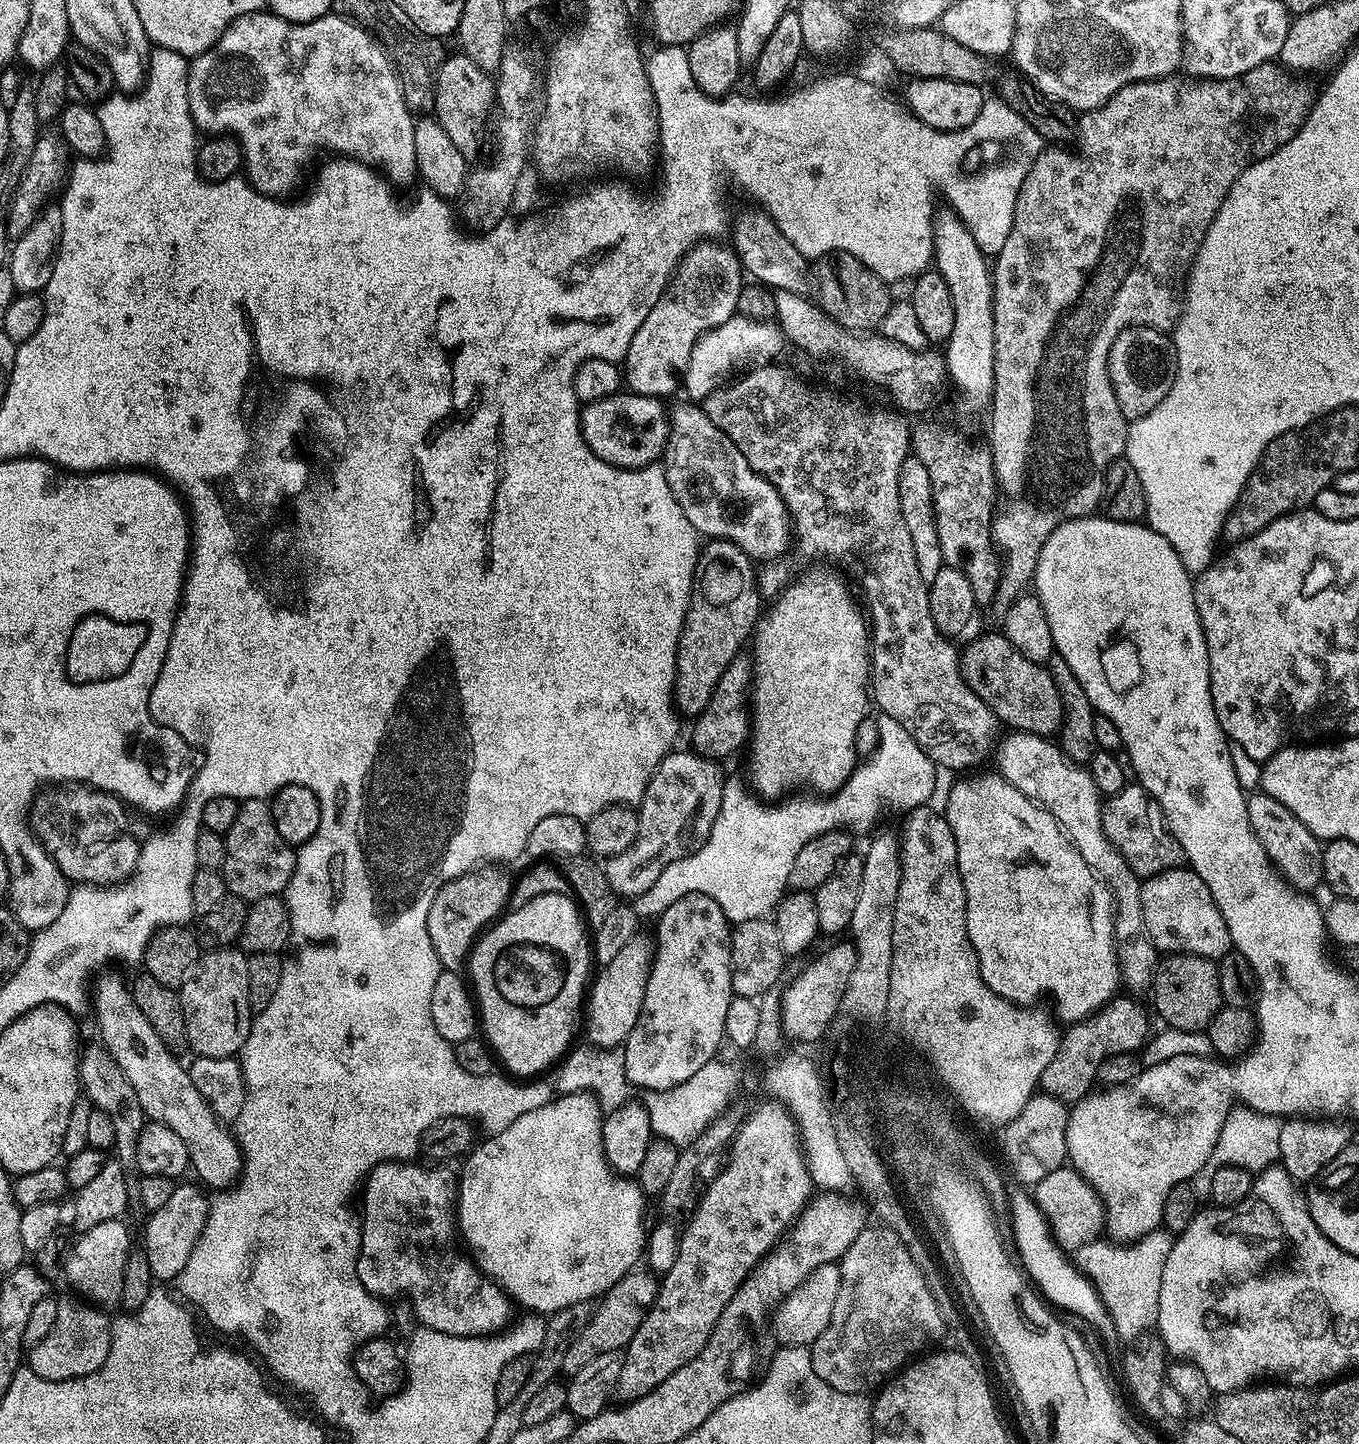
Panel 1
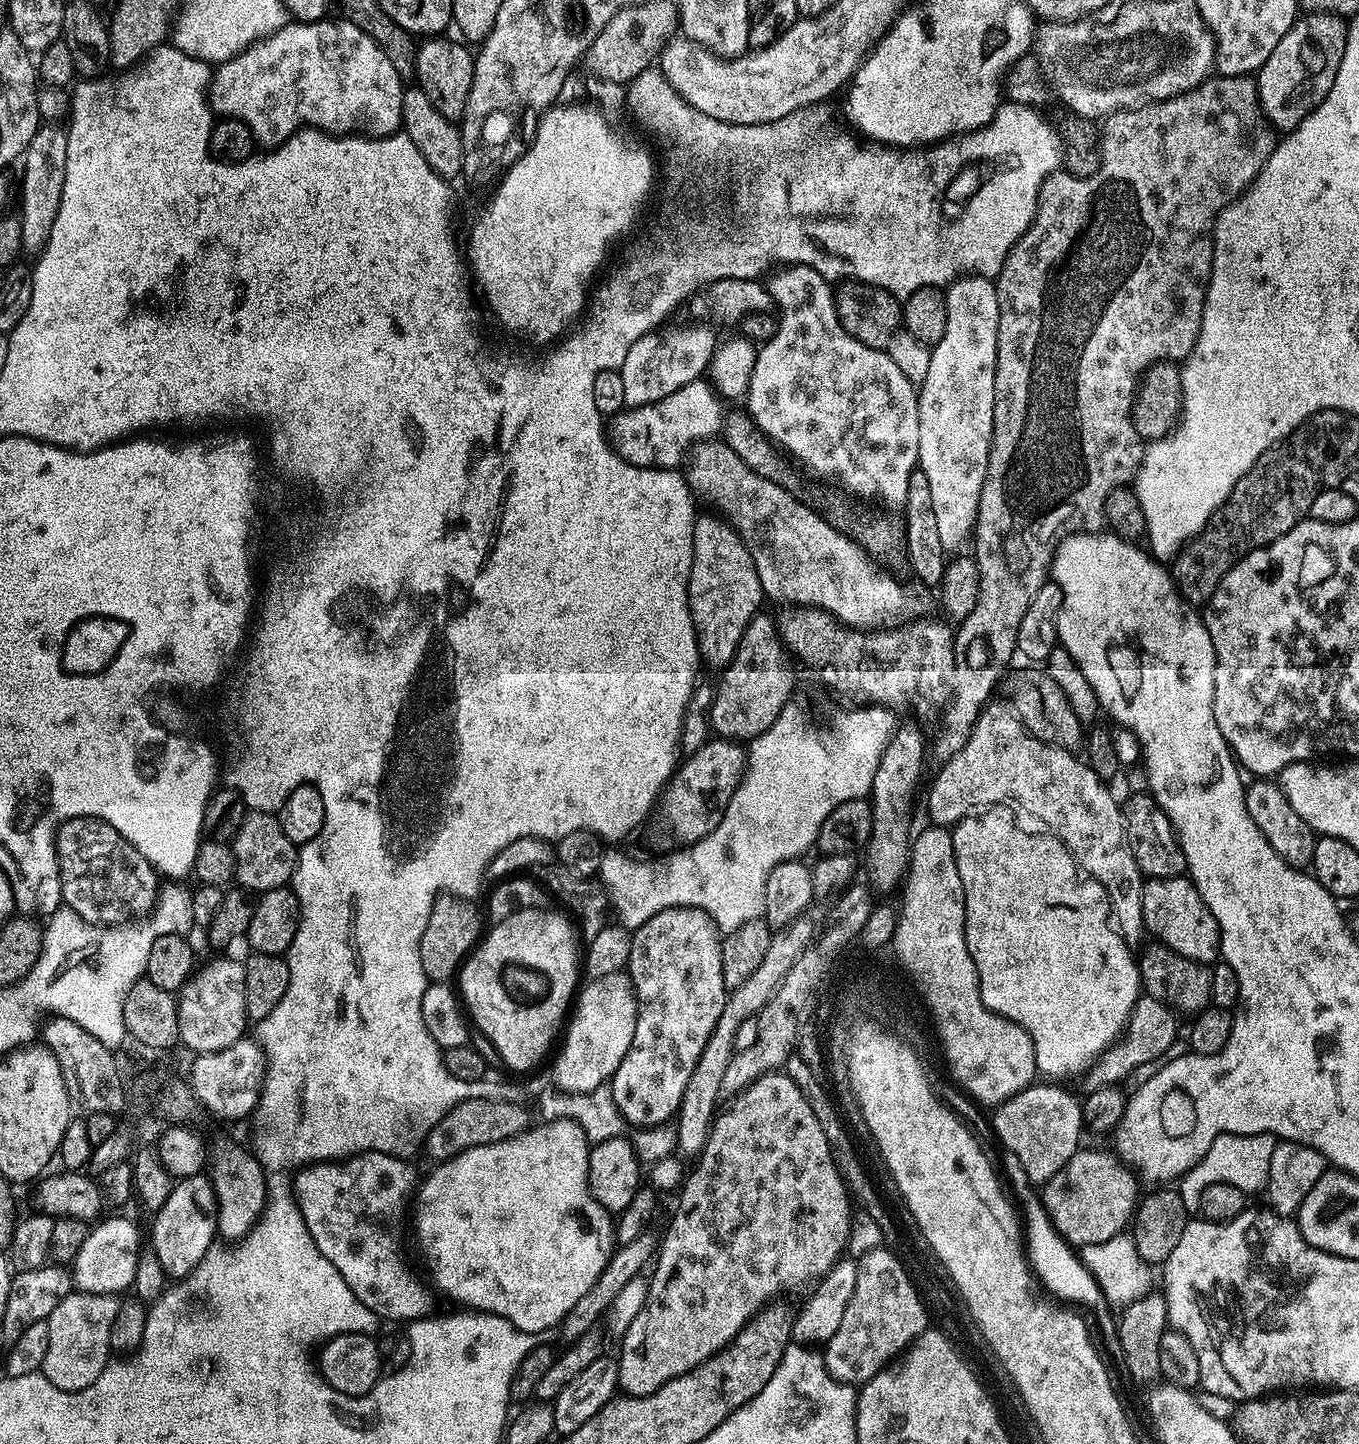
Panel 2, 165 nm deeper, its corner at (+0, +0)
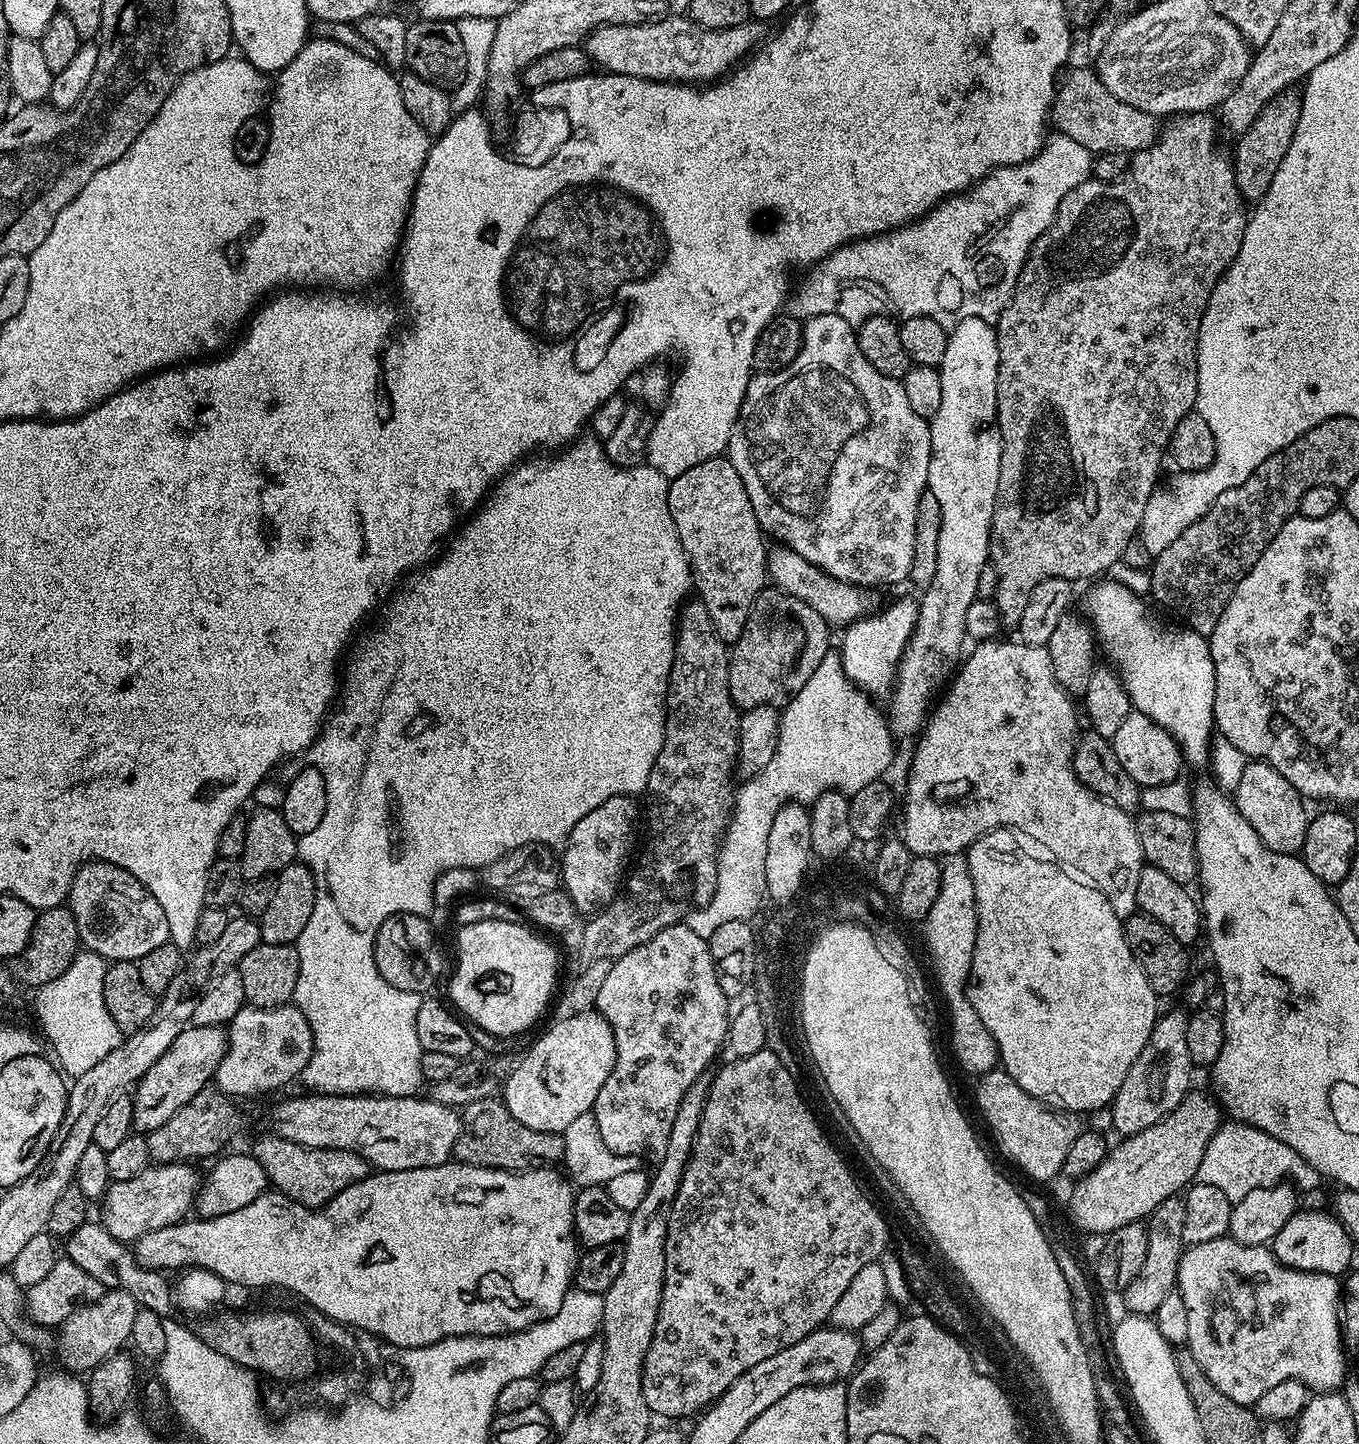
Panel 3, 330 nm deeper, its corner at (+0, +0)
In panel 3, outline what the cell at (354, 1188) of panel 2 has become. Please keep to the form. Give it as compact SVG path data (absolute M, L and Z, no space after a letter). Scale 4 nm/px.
M265 1134L253 1148L250 1155L266 1170L268 1183L277 1192L289 1196L294 1202L308 1208L319 1208L348 1186L354 1186L370 1174L370 1166L358 1154L350 1150L333 1148L303 1148L281 1136Z

